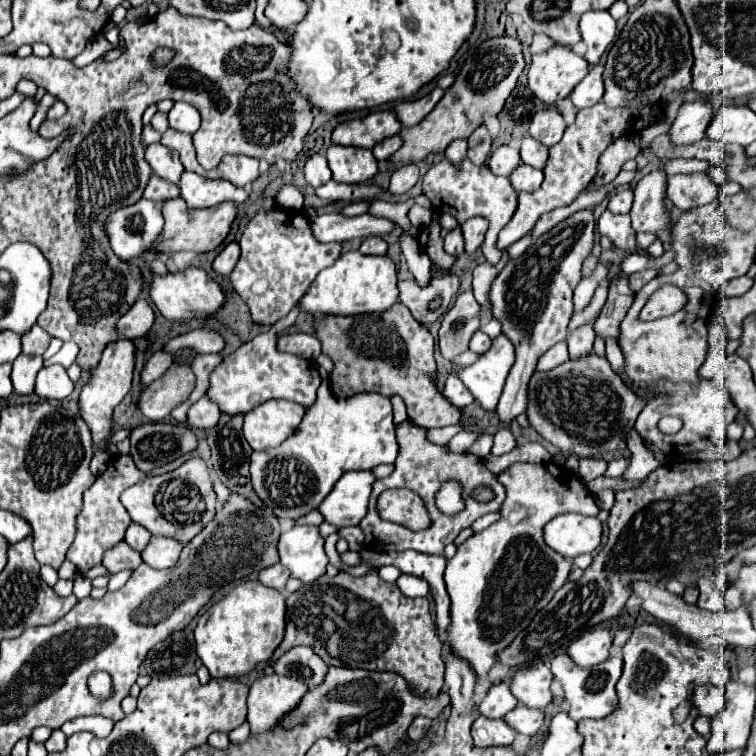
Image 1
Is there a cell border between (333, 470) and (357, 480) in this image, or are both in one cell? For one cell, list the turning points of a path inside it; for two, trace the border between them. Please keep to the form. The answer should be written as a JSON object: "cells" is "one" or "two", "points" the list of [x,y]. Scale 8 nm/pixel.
{"cells":"two","points":[[318,510],[318,507],[321,506],[325,498],[330,494],[330,491],[333,491],[342,475],[348,473],[349,470],[372,471]]}

